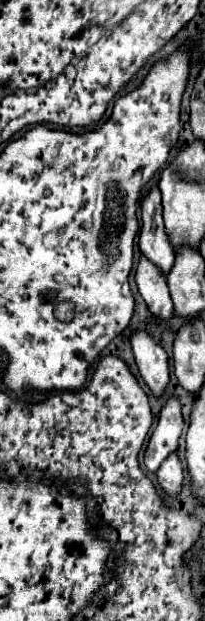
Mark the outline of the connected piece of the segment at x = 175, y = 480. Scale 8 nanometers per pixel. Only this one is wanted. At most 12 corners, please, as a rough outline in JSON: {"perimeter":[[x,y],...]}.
{"perimeter":[[170,455],[156,473],[160,487],[170,495],[182,493],[182,465]]}

